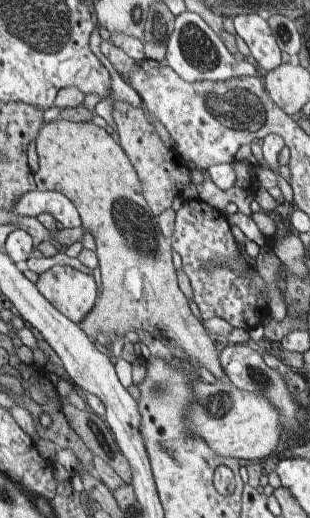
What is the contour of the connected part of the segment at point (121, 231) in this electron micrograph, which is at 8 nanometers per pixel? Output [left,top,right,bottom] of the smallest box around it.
[36,119,224,379]

